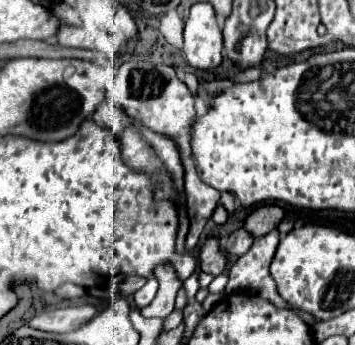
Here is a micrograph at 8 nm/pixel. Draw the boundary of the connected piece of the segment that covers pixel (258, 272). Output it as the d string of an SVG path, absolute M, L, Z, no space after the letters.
M275 230L275 232L269 232L267 236L263 236L263 238L255 238L255 242L253 242L253 246L251 246L251 250L247 252L247 254L243 254L231 268L229 268L229 284L227 284L227 292L229 294L235 294L235 292L243 292L243 294L255 294L255 296L263 296L267 302L271 302L273 306L277 306L277 308L287 308L287 310L293 310L305 324L309 324L309 326L313 326L315 324L315 318L309 314L309 312L305 312L305 310L301 310L301 308L293 308L289 302L285 302L281 296L279 296L279 292L277 292L277 284L275 284L275 280L271 278L271 274L269 274L269 264L271 264L271 260L273 260L273 256L275 256L275 250L277 250L277 244L279 244L279 230Z

